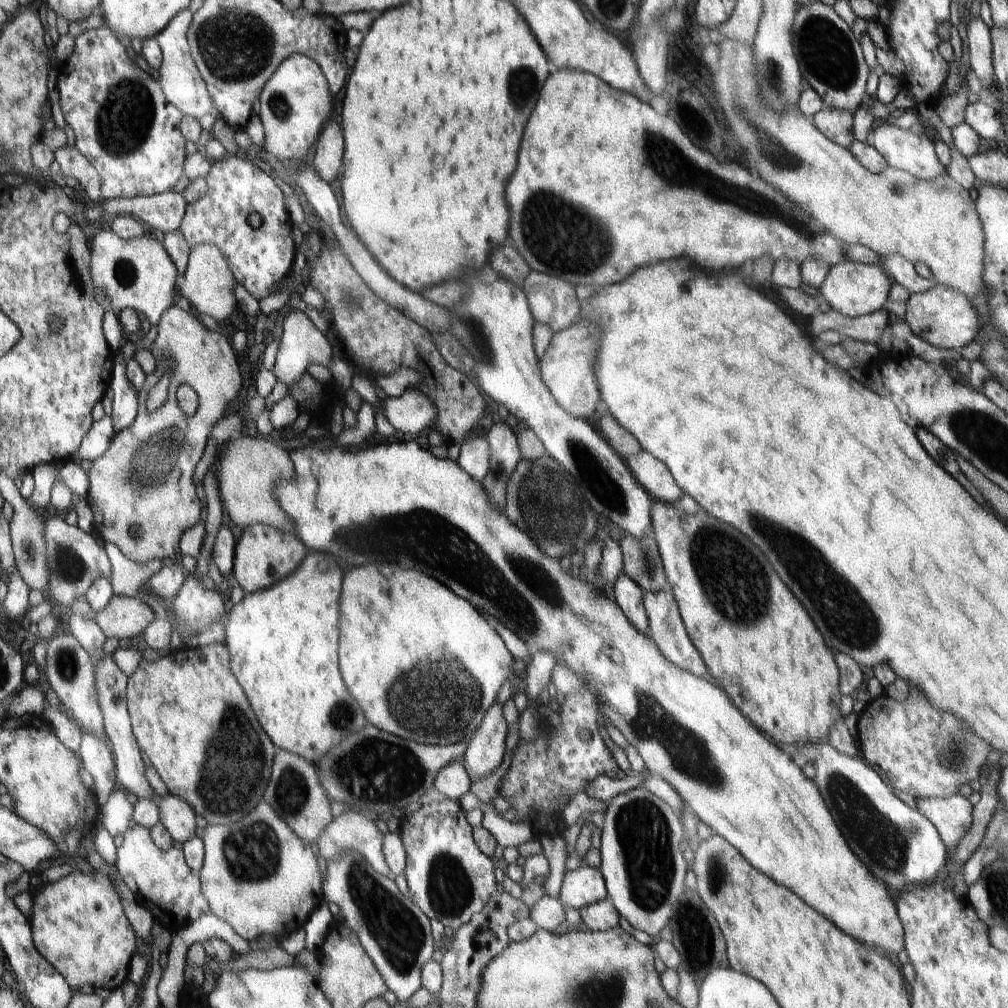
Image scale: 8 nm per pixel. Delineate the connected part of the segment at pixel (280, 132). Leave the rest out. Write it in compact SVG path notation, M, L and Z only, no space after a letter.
M305 54L282 60L260 93L256 108L264 127L264 150L280 163L303 165L303 159L331 119L332 97L320 66Z

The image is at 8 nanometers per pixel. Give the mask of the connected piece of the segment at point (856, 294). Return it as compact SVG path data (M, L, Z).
M844 261L829 267L828 274L818 289L825 298L825 307L840 312L842 316L856 318L883 308L893 281L874 264L862 264L856 261Z

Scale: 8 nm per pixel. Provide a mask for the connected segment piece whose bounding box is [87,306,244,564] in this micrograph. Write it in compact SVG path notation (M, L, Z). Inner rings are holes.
M172 306L162 314L158 325L158 334L148 350L156 358L155 369L145 375L144 386L138 395L138 411L136 420L122 432L114 435L110 448L96 460L88 472L89 491L87 503L93 514L94 532L104 540L112 542L122 554L132 562L144 564L152 558L162 560L170 556L179 557L180 536L190 528L194 528L204 519L204 507L196 495L196 485L192 480L194 468L202 458L206 442L211 438L212 428L225 414L230 404L239 401L243 394L243 378L241 366L228 339L226 331L206 330L204 324L196 320L186 310ZM166 360L172 362L172 378L165 403L154 412L146 409L146 400L150 390L164 375ZM181 384L188 384L198 394L199 404L194 416L182 412L176 399L176 390ZM138 526L138 538L130 536L130 528Z

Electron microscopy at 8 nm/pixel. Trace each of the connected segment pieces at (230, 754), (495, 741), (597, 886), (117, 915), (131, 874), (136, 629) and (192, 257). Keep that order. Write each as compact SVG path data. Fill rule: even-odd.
M226 643L183 646L163 653L159 660L143 657L138 670L127 677L127 711L134 738L145 760L158 772L169 794L184 800L208 825L242 820L262 800L271 777L276 750L268 740L230 666Z
M494 702L494 704L490 706L485 717L482 719L482 724L478 732L470 738L467 744L467 749L463 754L462 761L466 769L466 774L468 774L468 778L471 782L488 778L488 775L500 766L504 758L507 725L504 714L502 713L502 707L503 704L498 702Z
M584 864L565 874L558 900L563 908L586 908L608 898L602 874L596 868Z
M76 869L50 884L43 883L32 893L32 936L36 950L60 973L66 984L76 992L86 984L93 988L113 991L128 980L130 961L136 951L136 934L122 910L122 902L116 894L110 879L94 870L84 874Z
M140 825L129 828L122 836L122 845L117 848L116 869L120 874L120 878L122 878L122 882L134 892L136 898L144 906L148 907L148 910L156 919L156 923L166 927L168 930L173 930L178 926L187 927L195 920L198 920L204 913L211 910L202 892L199 874L192 872L192 869L186 864L185 856L182 854L183 849L180 845L172 846L167 851L160 850L152 840L150 829Z
M112 597L104 610L96 611L95 621L106 638L132 638L142 635L157 616L150 606L136 598Z
M202 244L189 247L188 264L177 278L176 291L189 300L198 314L209 316L221 325L228 325L230 316L238 305L234 296L236 284L220 248L216 248L214 244Z

